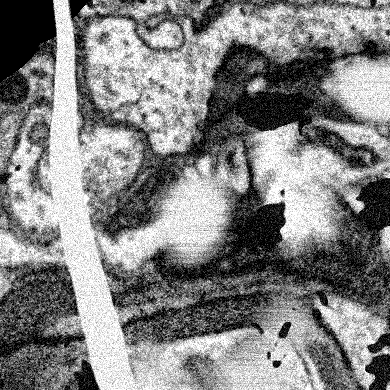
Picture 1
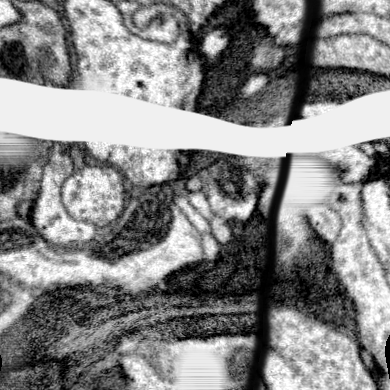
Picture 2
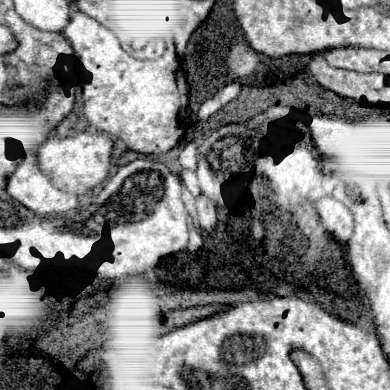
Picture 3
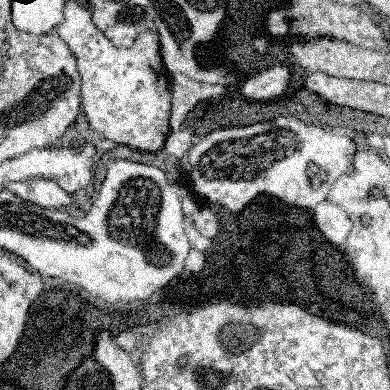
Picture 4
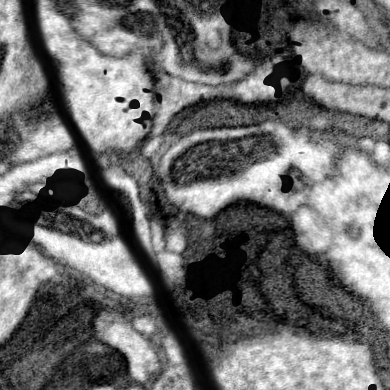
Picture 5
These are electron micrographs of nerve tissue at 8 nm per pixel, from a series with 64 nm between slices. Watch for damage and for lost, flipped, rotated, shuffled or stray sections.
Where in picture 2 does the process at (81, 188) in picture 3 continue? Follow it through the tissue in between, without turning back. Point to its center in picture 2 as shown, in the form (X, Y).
(95, 196)

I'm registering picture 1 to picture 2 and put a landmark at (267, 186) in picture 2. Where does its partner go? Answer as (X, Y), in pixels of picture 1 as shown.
(265, 166)

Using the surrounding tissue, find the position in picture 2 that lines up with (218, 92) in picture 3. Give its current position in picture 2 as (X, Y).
(232, 91)

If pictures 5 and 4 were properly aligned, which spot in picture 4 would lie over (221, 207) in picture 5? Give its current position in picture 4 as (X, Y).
(247, 205)

